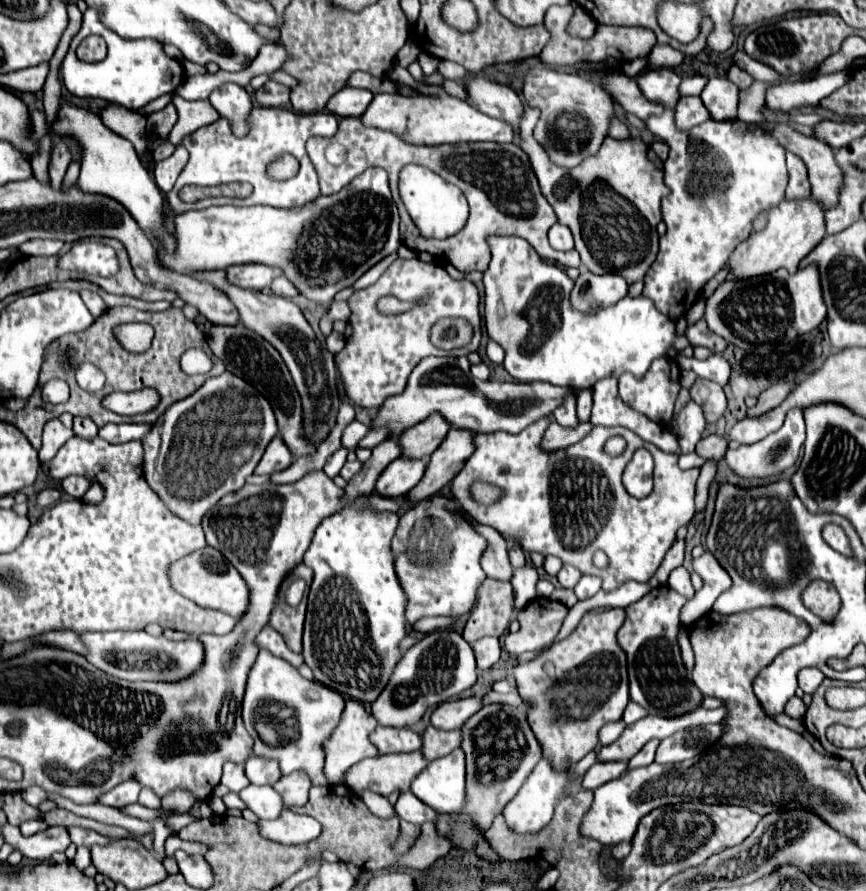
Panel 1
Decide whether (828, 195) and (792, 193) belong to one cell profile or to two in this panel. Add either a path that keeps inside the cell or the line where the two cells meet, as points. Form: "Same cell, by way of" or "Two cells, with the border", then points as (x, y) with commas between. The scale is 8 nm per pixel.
Two cells, with the border (786, 151), (794, 152), (805, 162), (811, 185), (811, 197)

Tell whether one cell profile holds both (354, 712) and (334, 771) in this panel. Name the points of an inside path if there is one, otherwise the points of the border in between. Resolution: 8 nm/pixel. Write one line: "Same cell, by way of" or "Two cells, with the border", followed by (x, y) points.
Same cell, by way of (344, 740)

